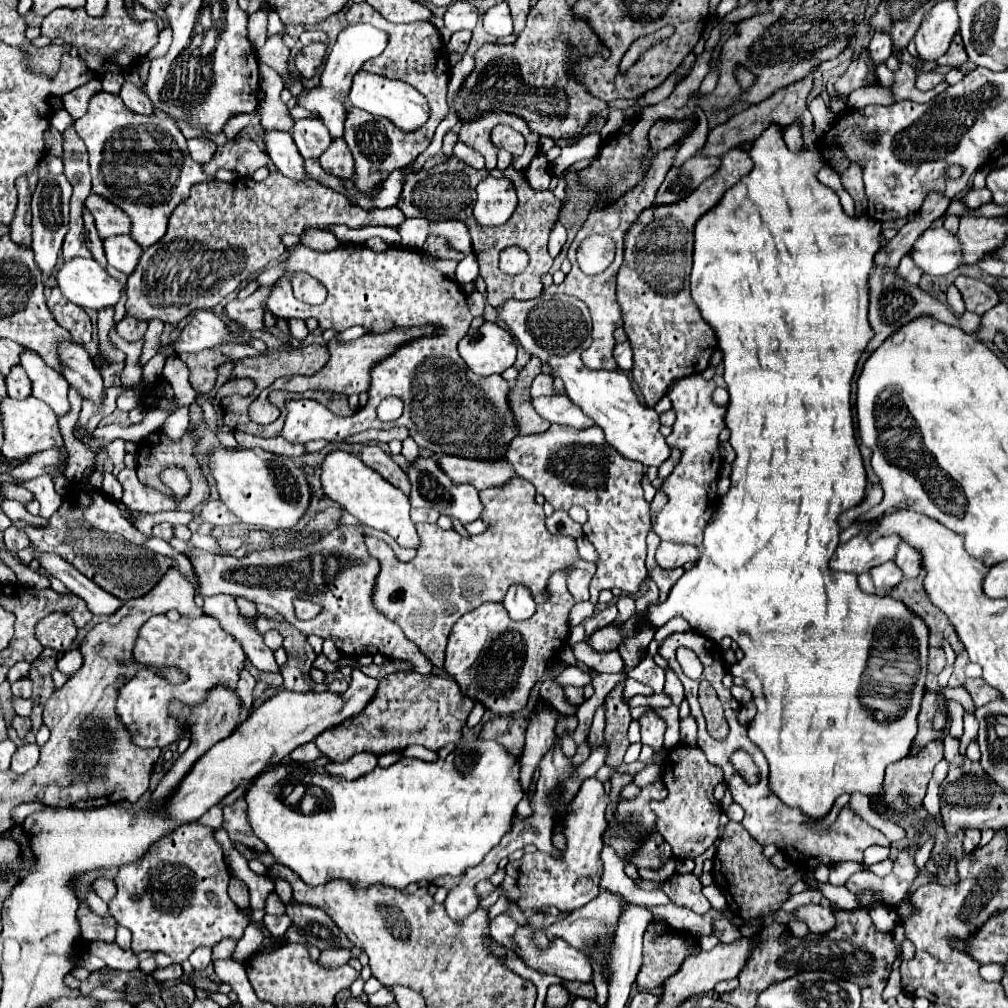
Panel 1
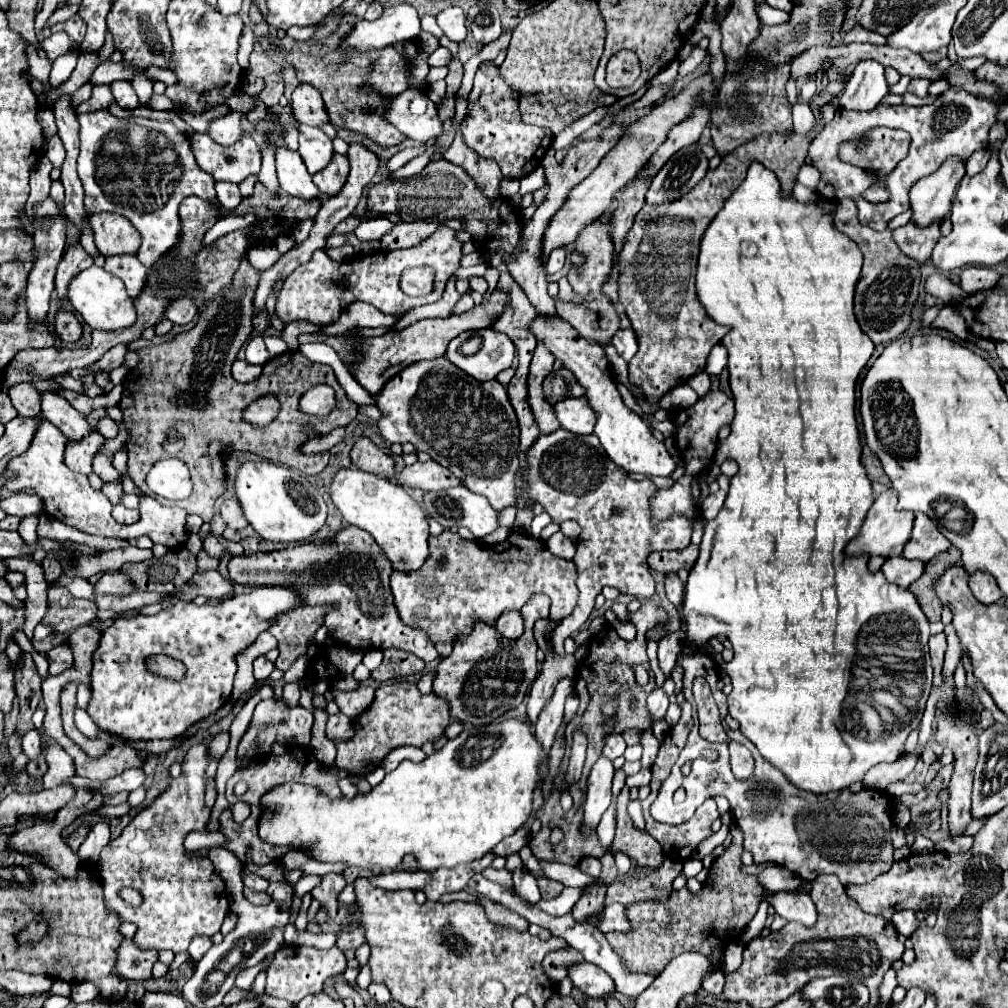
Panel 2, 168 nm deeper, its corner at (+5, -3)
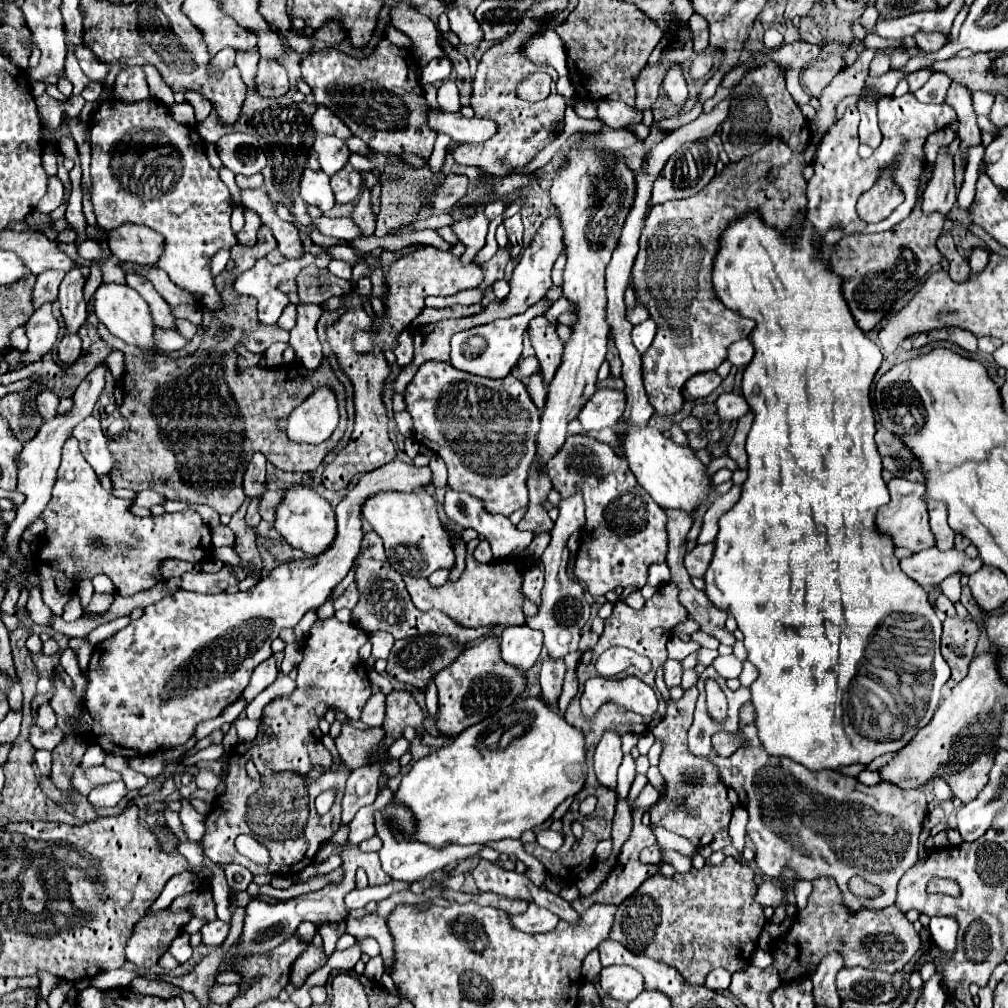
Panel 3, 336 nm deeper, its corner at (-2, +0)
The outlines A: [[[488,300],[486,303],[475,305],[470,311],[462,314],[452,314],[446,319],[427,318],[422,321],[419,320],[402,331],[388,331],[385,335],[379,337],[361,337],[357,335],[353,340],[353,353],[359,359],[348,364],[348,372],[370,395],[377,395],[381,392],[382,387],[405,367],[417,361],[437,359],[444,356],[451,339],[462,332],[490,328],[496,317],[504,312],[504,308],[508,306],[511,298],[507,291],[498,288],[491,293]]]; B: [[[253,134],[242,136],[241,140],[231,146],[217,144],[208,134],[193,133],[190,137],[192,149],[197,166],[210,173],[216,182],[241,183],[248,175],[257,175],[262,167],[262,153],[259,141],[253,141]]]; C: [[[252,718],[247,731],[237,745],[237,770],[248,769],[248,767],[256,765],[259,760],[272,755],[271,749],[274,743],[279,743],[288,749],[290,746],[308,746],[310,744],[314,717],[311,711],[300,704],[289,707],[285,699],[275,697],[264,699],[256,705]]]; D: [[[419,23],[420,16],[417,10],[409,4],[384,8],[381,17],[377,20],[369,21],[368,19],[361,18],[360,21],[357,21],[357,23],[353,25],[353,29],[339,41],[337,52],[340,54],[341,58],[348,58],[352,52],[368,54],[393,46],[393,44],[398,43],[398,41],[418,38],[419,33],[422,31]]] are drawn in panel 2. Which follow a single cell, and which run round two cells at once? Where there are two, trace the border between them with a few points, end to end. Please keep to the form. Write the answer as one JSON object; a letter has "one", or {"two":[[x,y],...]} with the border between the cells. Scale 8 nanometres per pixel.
{"A":"one","B":"one","C":"one","D":"one"}

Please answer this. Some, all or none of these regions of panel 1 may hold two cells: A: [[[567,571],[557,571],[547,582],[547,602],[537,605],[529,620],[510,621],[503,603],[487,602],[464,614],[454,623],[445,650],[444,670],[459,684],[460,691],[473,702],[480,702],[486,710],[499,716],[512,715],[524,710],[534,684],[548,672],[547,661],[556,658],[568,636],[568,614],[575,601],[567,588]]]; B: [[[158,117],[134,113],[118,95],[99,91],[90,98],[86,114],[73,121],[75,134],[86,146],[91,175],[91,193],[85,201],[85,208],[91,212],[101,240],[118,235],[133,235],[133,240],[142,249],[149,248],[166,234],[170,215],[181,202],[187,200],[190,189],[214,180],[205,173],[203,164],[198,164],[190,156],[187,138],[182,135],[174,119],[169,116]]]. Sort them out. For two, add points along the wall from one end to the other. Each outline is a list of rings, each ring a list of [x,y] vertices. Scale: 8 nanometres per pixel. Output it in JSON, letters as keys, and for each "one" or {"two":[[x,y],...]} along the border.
{"A":"one","B":{"two":[[91,193],[109,200],[130,219],[131,234]]}}

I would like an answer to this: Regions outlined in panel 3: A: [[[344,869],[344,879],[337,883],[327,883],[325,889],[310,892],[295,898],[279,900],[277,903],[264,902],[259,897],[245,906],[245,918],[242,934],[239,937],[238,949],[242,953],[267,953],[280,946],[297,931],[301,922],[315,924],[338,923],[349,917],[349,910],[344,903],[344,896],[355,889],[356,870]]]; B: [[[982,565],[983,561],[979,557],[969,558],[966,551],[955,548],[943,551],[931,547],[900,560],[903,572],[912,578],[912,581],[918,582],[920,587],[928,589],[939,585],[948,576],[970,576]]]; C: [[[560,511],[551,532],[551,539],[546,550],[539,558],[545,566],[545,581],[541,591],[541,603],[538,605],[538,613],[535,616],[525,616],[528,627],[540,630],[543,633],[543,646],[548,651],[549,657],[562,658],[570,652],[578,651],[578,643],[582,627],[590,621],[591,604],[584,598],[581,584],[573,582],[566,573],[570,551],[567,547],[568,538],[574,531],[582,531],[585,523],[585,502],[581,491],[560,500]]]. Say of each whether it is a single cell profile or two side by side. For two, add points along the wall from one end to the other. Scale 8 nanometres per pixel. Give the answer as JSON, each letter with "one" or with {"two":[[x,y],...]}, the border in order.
{"A":"one","B":"one","C":"one"}

